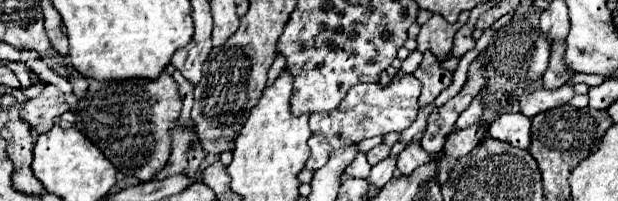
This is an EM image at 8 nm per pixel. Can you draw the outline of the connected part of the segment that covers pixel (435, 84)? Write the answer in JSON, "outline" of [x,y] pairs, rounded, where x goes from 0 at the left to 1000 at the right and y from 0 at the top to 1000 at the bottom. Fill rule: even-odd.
{"outline":[[[696,254],[686,264],[686,294],[670,383],[683,413],[683,473],[676,493],[680,532],[696,522],[712,473],[712,453],[718,453],[731,413],[731,363],[715,343],[715,313]]]}

